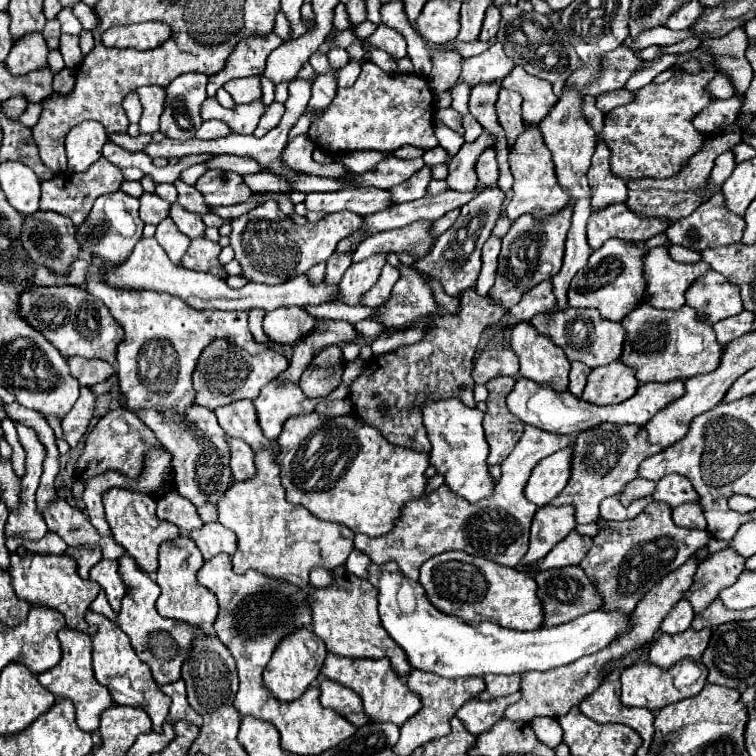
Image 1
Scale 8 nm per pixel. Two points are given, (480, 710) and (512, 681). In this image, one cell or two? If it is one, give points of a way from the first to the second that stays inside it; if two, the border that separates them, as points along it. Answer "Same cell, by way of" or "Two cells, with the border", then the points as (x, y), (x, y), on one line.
Two cells, with the border (478, 698), (482, 699), (483, 701), (490, 701), (491, 699), (506, 697), (512, 695), (513, 693), (517, 693), (517, 691), (520, 691)

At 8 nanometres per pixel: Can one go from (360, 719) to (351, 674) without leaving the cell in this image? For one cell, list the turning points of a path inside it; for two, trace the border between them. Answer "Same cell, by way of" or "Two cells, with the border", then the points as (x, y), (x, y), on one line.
Two cells, with the border (321, 677), (336, 681), (358, 693), (361, 696), (365, 713), (369, 716), (370, 722)

